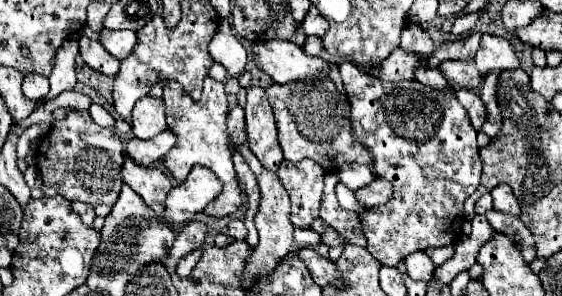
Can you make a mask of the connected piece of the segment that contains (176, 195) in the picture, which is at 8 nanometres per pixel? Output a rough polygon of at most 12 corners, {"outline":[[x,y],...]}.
{"outline":[[195,166],[167,194],[157,218],[179,230],[221,190],[211,170]]}

